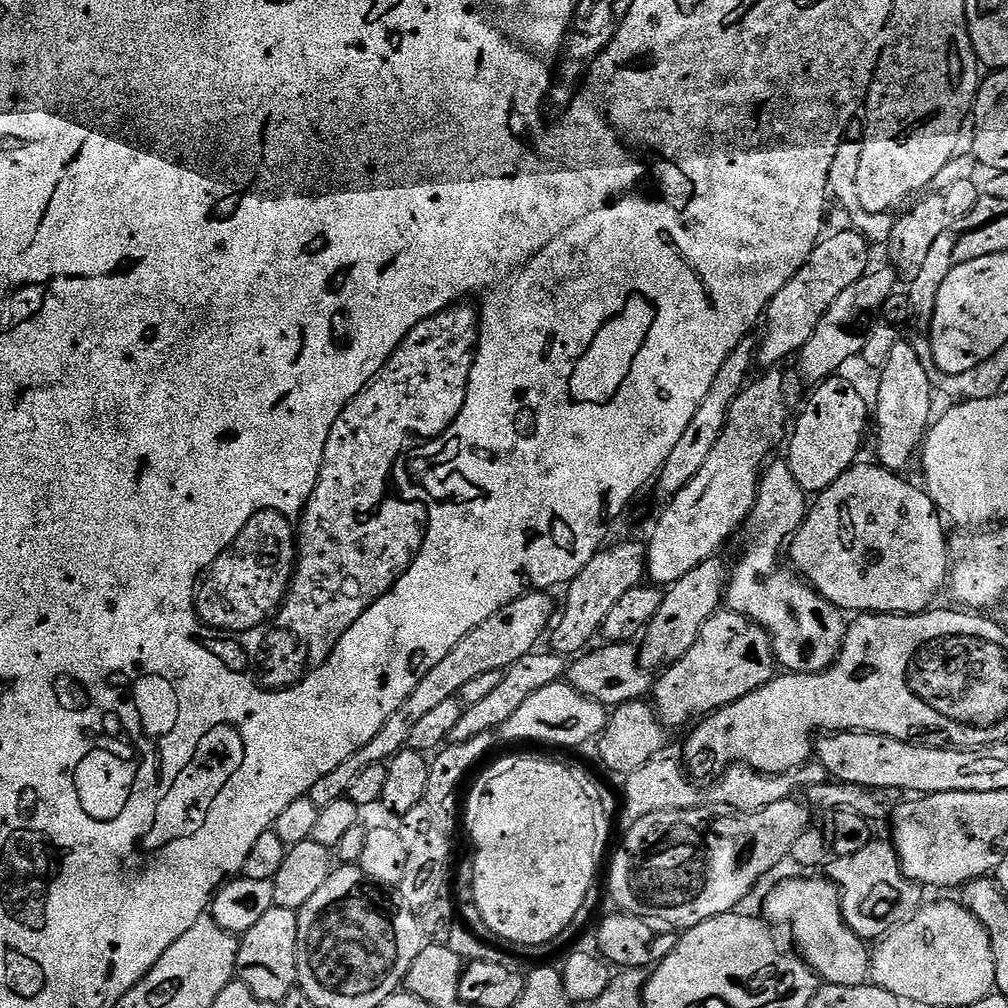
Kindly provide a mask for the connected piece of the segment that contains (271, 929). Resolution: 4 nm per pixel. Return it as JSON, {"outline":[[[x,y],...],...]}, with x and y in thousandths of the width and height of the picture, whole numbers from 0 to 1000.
{"outline":[[[272,900],[264,903],[264,907],[253,919],[248,919],[241,929],[237,930],[238,941],[234,951],[234,968],[237,975],[243,976],[257,992],[277,997],[288,986],[288,982],[295,979],[294,947],[296,946],[296,905],[293,901]]]}

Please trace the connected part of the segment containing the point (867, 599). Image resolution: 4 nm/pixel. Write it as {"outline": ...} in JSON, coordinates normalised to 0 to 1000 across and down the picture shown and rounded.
{"outline":[[[850,458],[845,463],[839,465],[835,474],[827,478],[818,488],[813,489],[805,497],[802,511],[798,513],[798,521],[791,526],[789,532],[785,533],[784,544],[786,540],[786,556],[789,566],[801,578],[805,579],[814,591],[822,595],[829,603],[836,605],[841,609],[908,609],[910,607],[922,606],[930,598],[929,590],[933,587],[933,582],[938,582],[938,576],[942,571],[942,536],[937,533],[937,520],[934,509],[929,500],[921,493],[921,489],[916,483],[904,480],[901,476],[896,476],[896,471],[883,468],[879,464],[873,463],[872,459],[856,460]]]}

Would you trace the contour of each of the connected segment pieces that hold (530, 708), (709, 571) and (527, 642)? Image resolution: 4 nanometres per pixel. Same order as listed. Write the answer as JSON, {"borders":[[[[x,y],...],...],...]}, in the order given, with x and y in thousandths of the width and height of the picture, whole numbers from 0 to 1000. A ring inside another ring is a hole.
{"borders":[[[[563,677],[538,681],[534,688],[526,688],[518,701],[496,719],[494,730],[499,734],[537,734],[540,738],[553,738],[556,742],[571,742],[582,734],[590,735],[603,715],[604,703],[578,690]]],[[[707,554],[688,562],[681,573],[673,573],[673,577],[669,577],[659,587],[657,601],[653,601],[633,639],[636,661],[644,665],[666,661],[679,652],[685,641],[688,641],[696,621],[715,602],[720,587],[720,563],[718,567],[712,557],[713,555]]],[[[524,585],[510,597],[495,603],[490,611],[482,613],[482,617],[470,621],[470,625],[459,631],[450,645],[446,645],[446,649],[442,649],[442,653],[438,653],[438,657],[435,657],[435,661],[431,661],[431,665],[427,665],[427,669],[423,669],[423,673],[415,677],[407,692],[403,692],[403,696],[399,696],[399,700],[395,700],[395,704],[391,704],[391,708],[383,712],[379,724],[375,724],[375,728],[371,728],[371,732],[367,732],[361,742],[356,742],[351,751],[352,761],[359,763],[387,755],[404,739],[408,722],[438,696],[455,691],[458,681],[462,681],[466,673],[474,673],[474,669],[483,667],[499,667],[510,657],[514,657],[514,653],[529,646],[535,640],[532,638],[535,637],[536,630],[539,627],[541,630],[542,624],[550,615],[548,595],[544,591],[547,590],[540,585]]]]}

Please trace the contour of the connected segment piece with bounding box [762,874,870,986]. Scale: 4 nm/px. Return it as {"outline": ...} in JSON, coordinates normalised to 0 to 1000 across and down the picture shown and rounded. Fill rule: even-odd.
{"outline":[[[806,867],[801,873],[794,869],[791,873],[778,873],[758,893],[759,914],[767,918],[779,917],[783,921],[788,939],[798,953],[810,964],[818,976],[831,978],[851,978],[863,972],[863,940],[837,914],[833,898],[833,883],[824,872],[813,873]]]}

